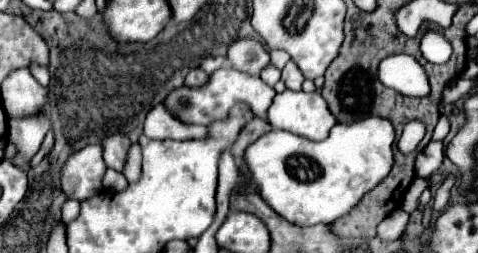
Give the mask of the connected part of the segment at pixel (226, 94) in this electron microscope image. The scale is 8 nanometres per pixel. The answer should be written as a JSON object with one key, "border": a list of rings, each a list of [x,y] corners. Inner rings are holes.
{"border":[[[223,66],[223,68],[215,70],[203,86],[191,88],[191,86],[183,84],[183,86],[171,90],[167,94],[167,98],[163,100],[163,106],[167,108],[167,112],[171,112],[177,120],[181,120],[185,124],[209,126],[217,120],[227,120],[229,112],[235,104],[247,104],[255,118],[267,118],[267,110],[273,102],[273,96],[275,96],[275,90],[271,86],[267,86],[261,78],[243,74],[229,66]]]}

